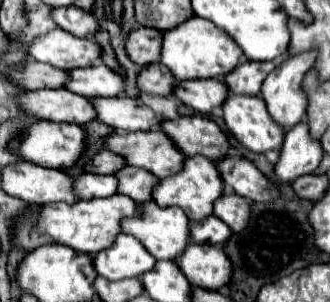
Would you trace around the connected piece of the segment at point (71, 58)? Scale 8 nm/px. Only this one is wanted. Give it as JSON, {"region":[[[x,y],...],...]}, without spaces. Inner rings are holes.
{"region":[[[52,30],[30,44],[30,56],[38,62],[52,64],[54,68],[74,70],[94,64],[102,54],[102,48],[94,38],[78,38],[64,30]]]}

